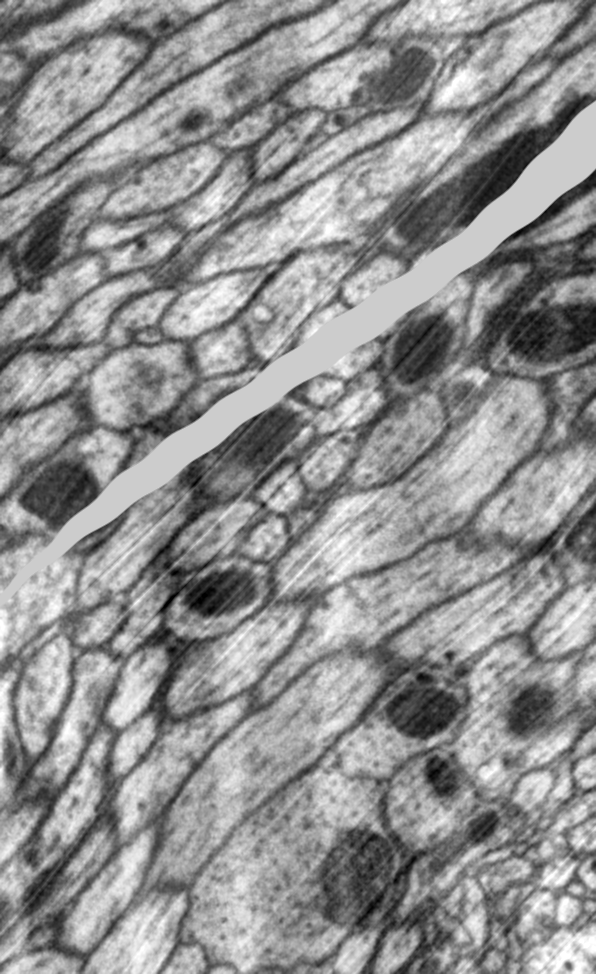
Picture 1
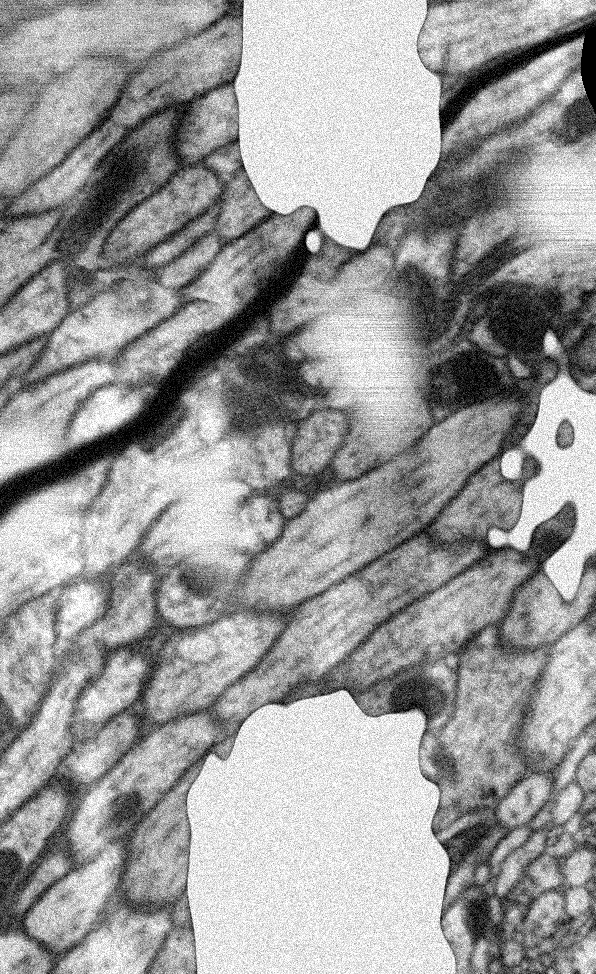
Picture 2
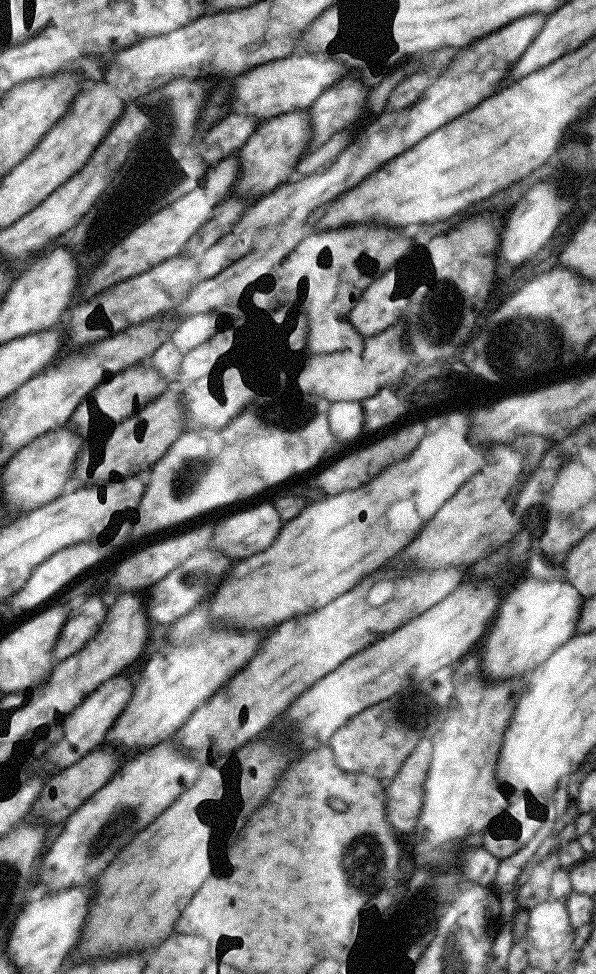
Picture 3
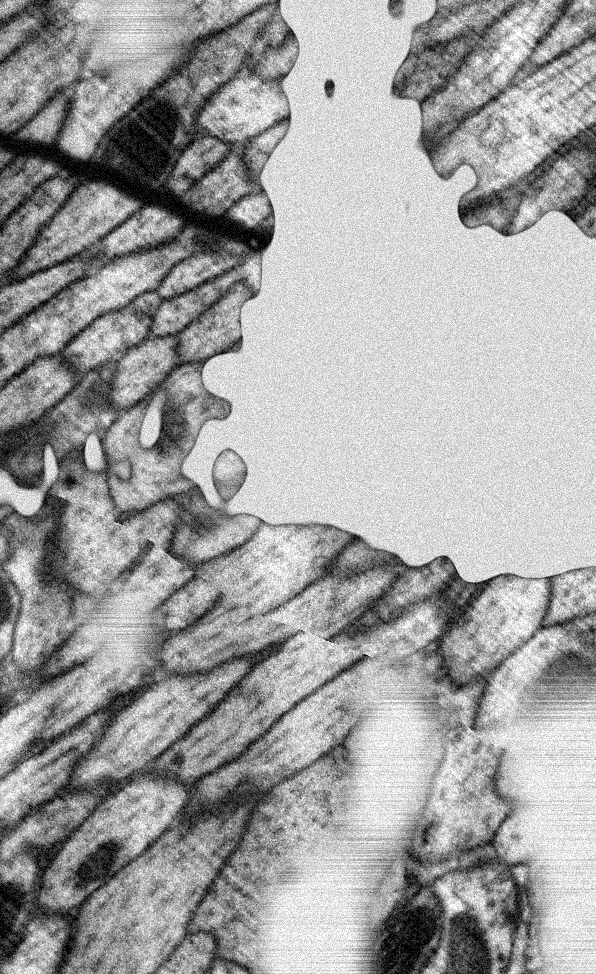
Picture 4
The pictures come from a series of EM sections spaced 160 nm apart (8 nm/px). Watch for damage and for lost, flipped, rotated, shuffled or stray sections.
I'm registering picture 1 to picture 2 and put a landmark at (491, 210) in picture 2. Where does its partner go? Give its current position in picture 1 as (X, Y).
(526, 242)

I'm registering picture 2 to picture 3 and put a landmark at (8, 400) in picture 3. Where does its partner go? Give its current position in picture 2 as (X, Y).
(18, 396)

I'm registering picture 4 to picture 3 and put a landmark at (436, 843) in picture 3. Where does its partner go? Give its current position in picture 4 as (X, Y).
(446, 840)

